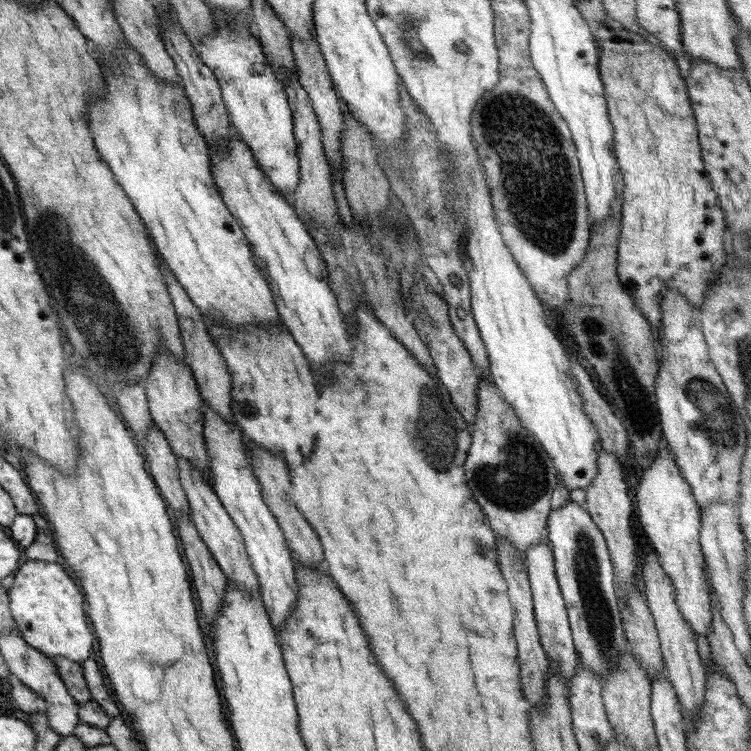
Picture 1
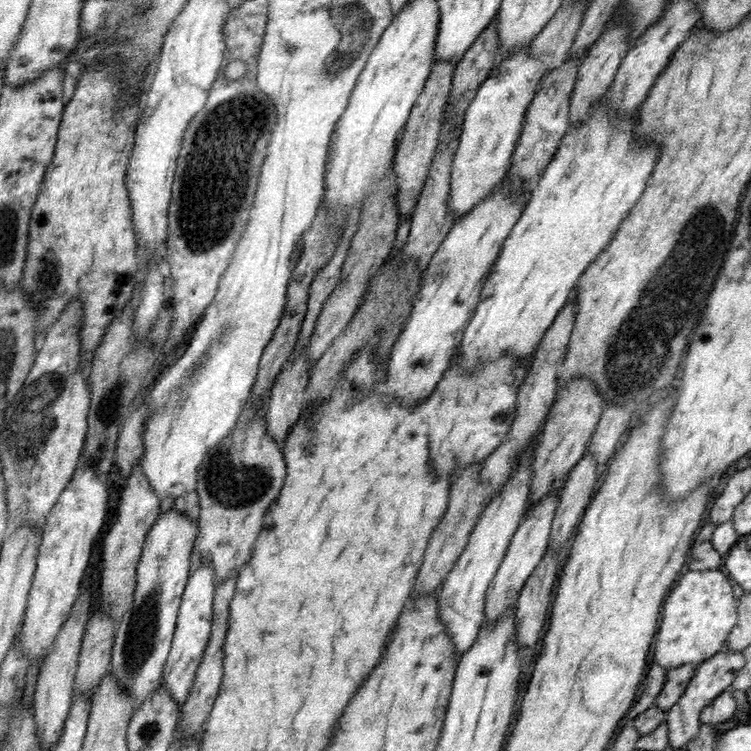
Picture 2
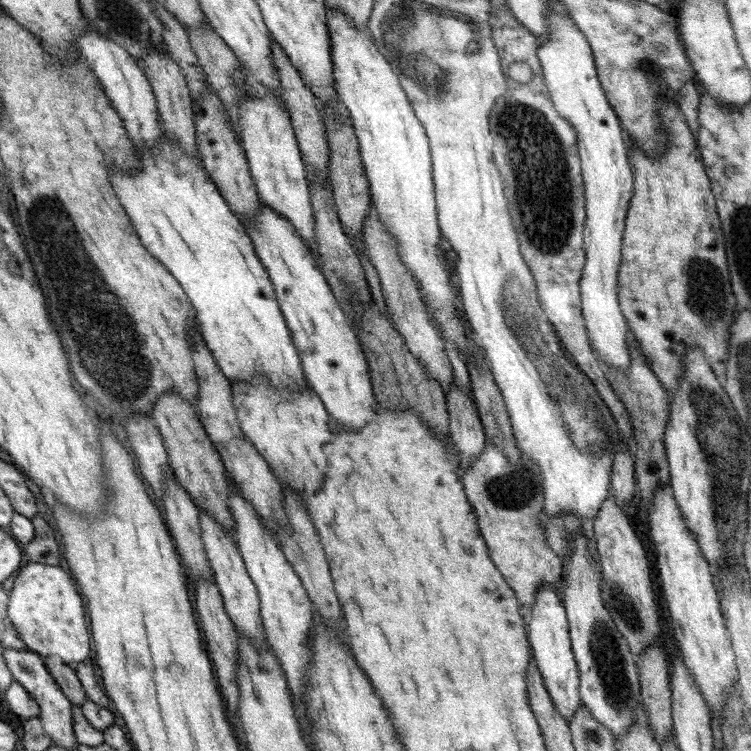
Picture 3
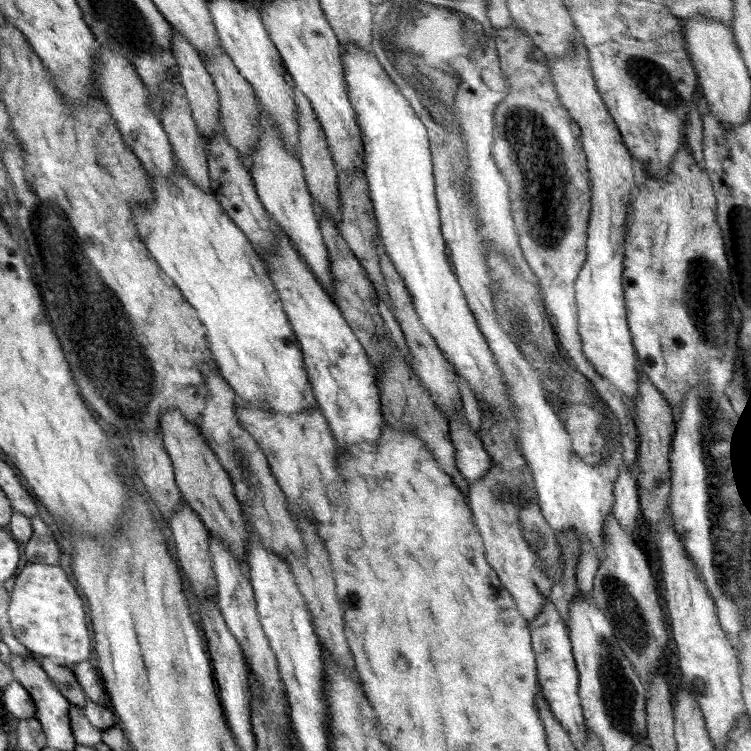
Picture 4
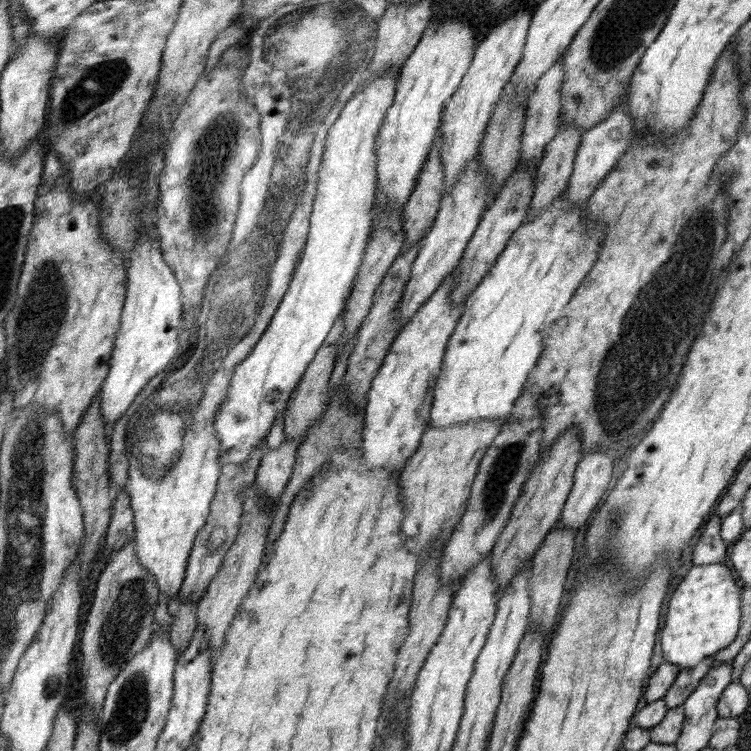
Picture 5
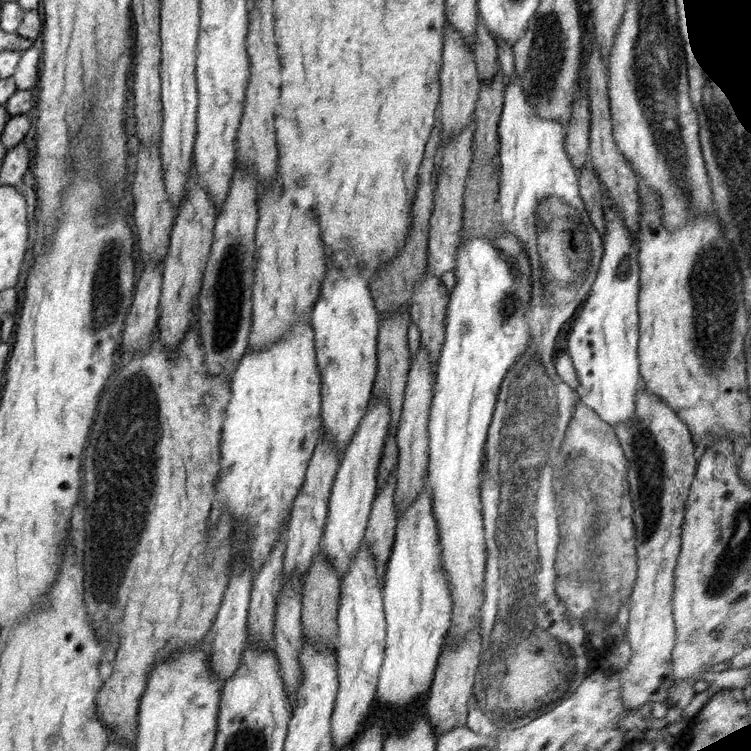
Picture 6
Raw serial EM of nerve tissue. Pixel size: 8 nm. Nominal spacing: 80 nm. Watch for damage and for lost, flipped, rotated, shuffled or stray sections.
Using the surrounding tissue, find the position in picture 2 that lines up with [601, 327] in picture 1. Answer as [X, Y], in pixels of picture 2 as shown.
[150, 322]

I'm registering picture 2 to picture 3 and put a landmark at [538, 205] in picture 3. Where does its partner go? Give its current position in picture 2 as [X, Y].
[216, 202]

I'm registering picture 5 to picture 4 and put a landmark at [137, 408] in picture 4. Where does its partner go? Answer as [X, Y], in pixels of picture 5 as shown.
[613, 408]

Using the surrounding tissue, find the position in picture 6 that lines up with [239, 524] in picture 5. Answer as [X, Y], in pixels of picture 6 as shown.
[464, 194]

